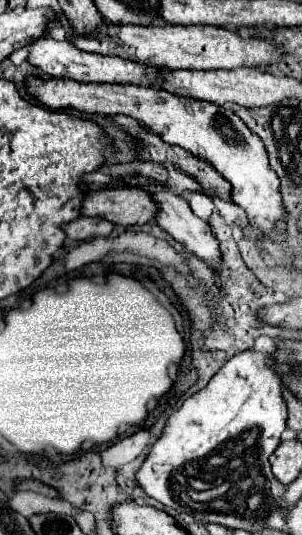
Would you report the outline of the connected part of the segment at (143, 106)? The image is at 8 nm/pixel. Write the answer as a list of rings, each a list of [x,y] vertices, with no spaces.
[[[28,76],[26,90],[50,110],[74,108],[86,114],[132,116],[154,134],[164,138],[164,142],[176,144],[192,152],[194,156],[210,162],[232,184],[232,200],[246,210],[250,224],[274,240],[284,238],[278,230],[278,222],[282,216],[282,200],[278,190],[280,180],[268,164],[268,154],[262,140],[254,132],[250,132],[248,126],[232,110],[212,102],[176,96],[162,88],[146,88],[134,84],[86,84],[64,78],[44,80],[40,76]]]

